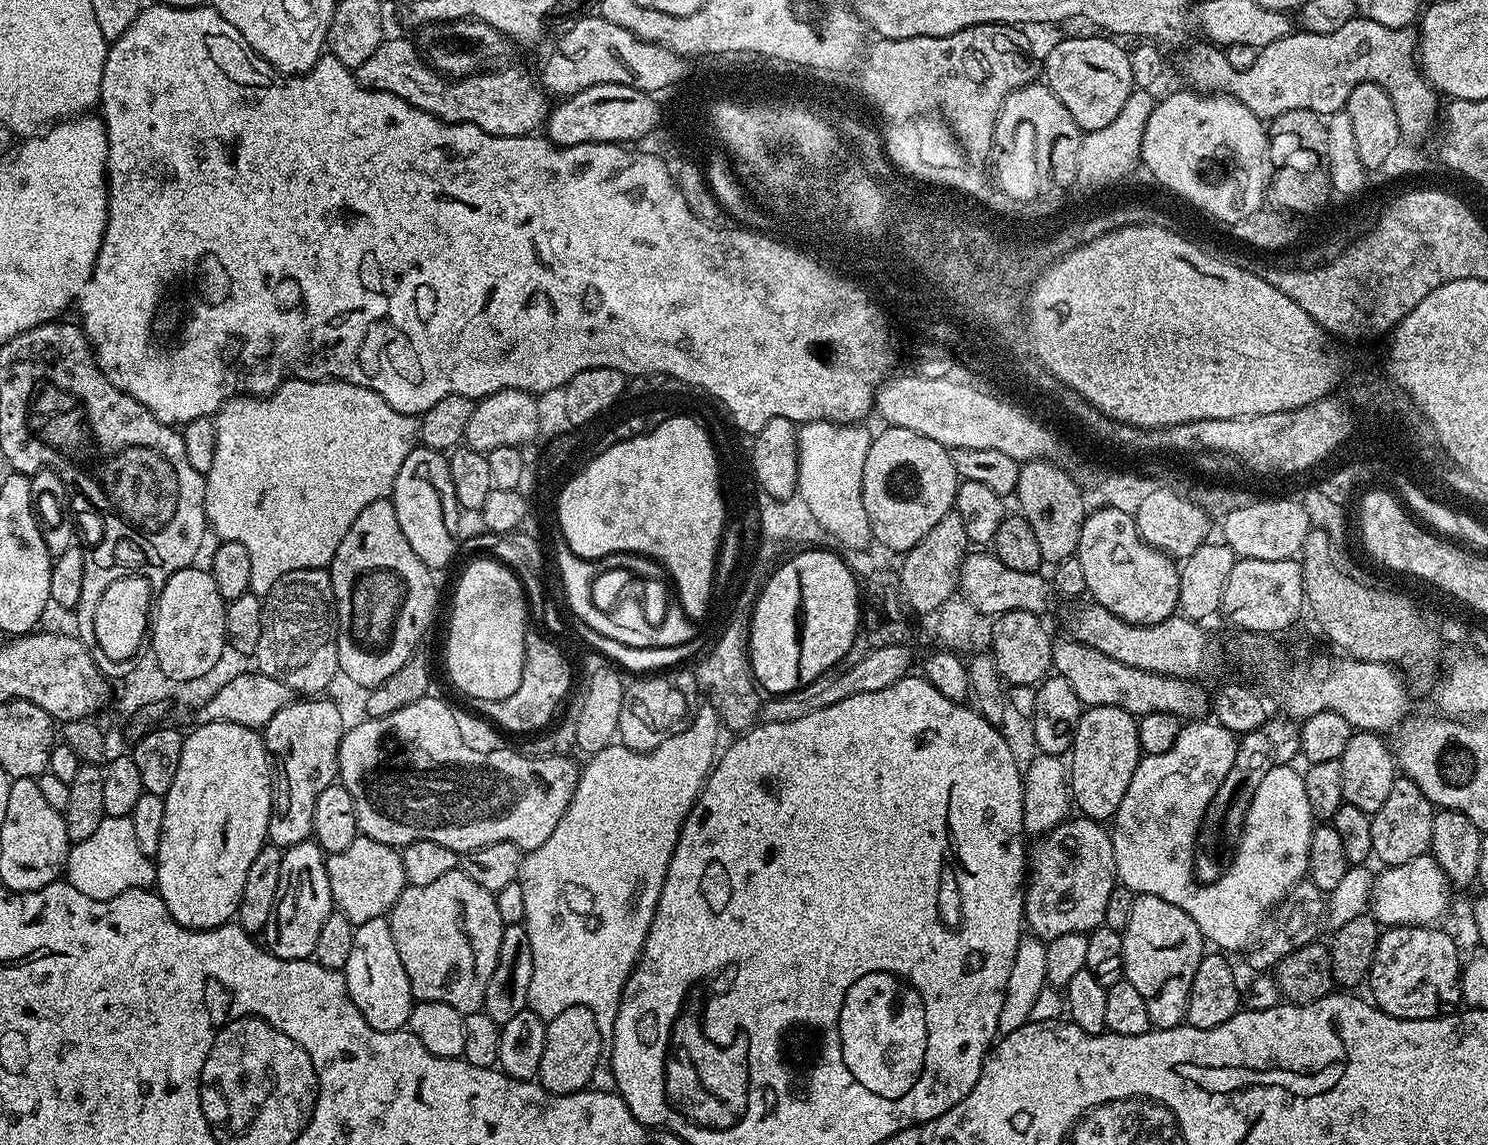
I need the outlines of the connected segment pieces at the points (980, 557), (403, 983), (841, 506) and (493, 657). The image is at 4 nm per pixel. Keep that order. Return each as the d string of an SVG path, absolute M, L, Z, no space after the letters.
M976 550L965 556L960 565L958 584L967 601L989 618L1003 616L1006 612L1032 612L1043 617L1044 612L1051 610L1052 603L1057 603L1058 597L1051 579L1040 575L1039 571L1010 570L1010 566L1003 564L991 551Z
M385 917L370 918L370 922L362 922L355 925L354 946L350 946L350 958L346 958L346 966L343 968L344 981L348 987L350 998L354 1006L366 1018L374 1030L383 1032L399 1032L407 1025L414 997L410 990L410 978L406 978L406 970L402 966L402 958L398 958L398 949L394 946L394 934L390 934L390 926Z
M811 420L798 428L798 495L805 500L823 531L851 550L864 550L873 539L862 498L862 470L872 445L873 433L855 424Z
M482 558L473 559L476 561L474 561L473 564L470 565L469 568L466 569L465 572L461 574L460 581L458 581L456 584L456 597L454 597L452 600L452 612L454 615L456 615L456 617L454 617L453 620L450 621L448 624L448 676L450 679L453 680L454 683L456 683L457 690L460 692L465 692L465 694L468 696L472 696L471 699L473 701L483 700L485 698L501 700L502 698L510 698L510 694L514 694L514 690L518 690L518 682L522 682L522 662L524 661L524 634L526 629L529 627L528 622L530 623L529 608L526 603L525 592L521 587L521 582L520 580L517 579L517 575L511 570L511 568L509 568L507 565L501 563L499 560L495 558L489 558L489 560L478 560L478 559Z

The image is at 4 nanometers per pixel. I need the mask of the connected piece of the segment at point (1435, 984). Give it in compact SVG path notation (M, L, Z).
M1402 925L1381 931L1370 985L1371 999L1386 1014L1403 1020L1432 1020L1435 1016L1449 1015L1461 1003L1462 956L1455 942L1438 929Z

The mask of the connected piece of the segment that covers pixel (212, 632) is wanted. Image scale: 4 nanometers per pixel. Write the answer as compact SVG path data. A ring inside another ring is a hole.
M181 566L163 581L158 588L158 595L154 600L154 615L150 620L150 642L152 638L152 652L156 664L162 666L162 674L168 676L169 681L201 678L215 664L226 649L228 635L226 634L226 602L222 594L218 594L218 585L214 582L211 571L207 567Z

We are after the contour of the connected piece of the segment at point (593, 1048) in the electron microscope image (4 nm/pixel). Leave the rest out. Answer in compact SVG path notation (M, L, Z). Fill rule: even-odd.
M570 1006L558 1014L558 1018L547 1021L546 1046L542 1050L542 1066L538 1083L541 1088L556 1096L583 1092L589 1087L592 1075L600 1064L602 1037L594 1014L586 1006Z

